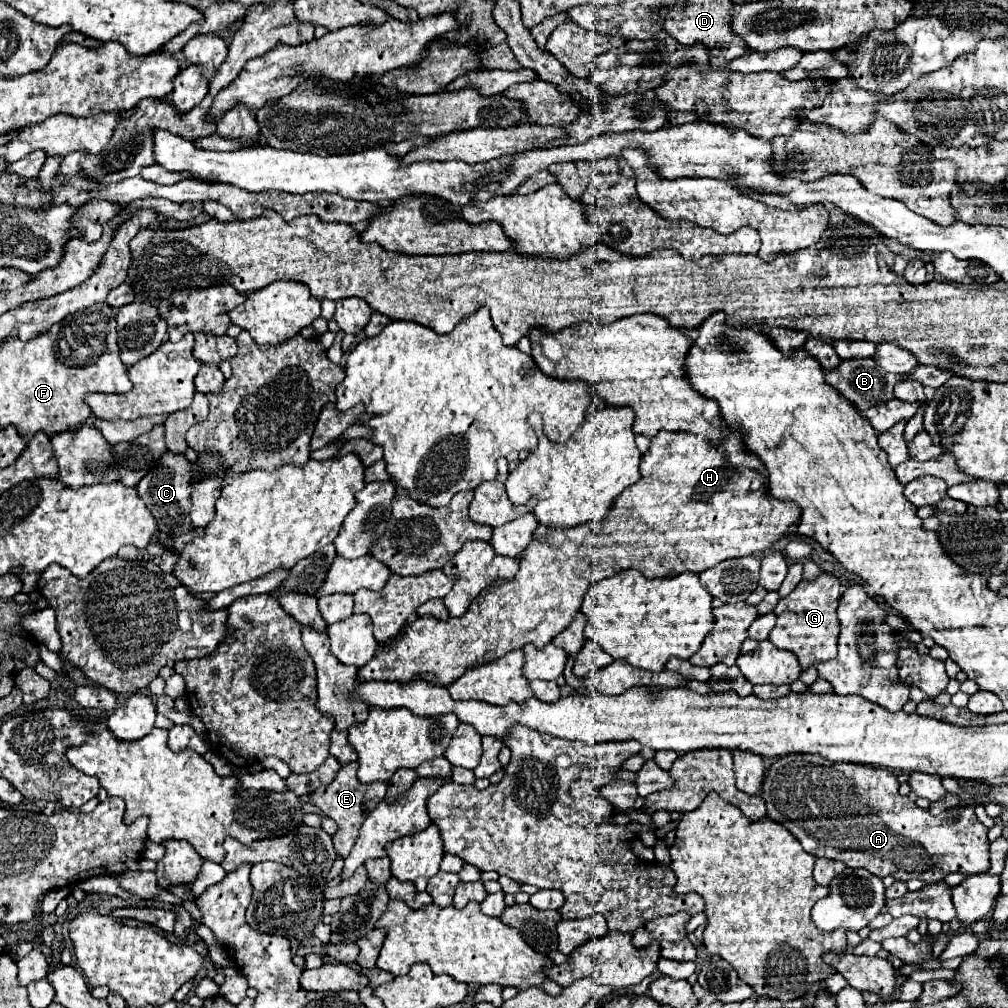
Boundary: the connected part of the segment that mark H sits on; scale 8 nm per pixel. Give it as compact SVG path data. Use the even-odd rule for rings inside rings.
M739 430L727 432L729 434L719 448L709 446L689 432L659 432L641 458L641 478L615 500L611 514L603 522L589 522L571 530L549 528L545 540L533 540L521 554L521 568L513 580L493 582L473 600L467 614L461 618L451 616L447 622L441 622L431 616L419 616L415 622L407 622L385 648L375 652L367 666L359 668L359 682L385 680L405 684L411 680L427 680L429 684L449 686L461 678L467 668L493 662L511 650L519 650L523 644L533 644L535 648L549 644L571 624L587 590L603 578L629 568L639 570L645 578L667 578L683 572L699 574L727 558L753 556L767 550L799 520L801 510L793 502L777 502L767 490L763 472L733 466L729 462L729 454L745 452L745 446Z

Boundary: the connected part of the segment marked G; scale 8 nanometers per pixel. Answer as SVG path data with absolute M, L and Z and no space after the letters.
M823 572L811 582L799 582L797 588L787 598L779 600L775 608L777 624L771 630L769 640L777 648L793 652L803 670L835 658L837 636L839 636L839 620L837 620L839 598L841 598L841 584L833 574Z

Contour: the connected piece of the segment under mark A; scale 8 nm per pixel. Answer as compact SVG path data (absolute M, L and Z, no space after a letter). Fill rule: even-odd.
M787 754L771 764L761 798L767 802L769 818L785 826L803 844L805 852L817 858L843 860L847 868L865 868L879 878L893 876L903 882L919 878L925 884L935 884L951 872L971 876L989 872L991 866L987 828L977 820L971 806L959 810L961 818L957 822L949 818L949 812L933 816L929 810L919 808L907 796L899 794L897 776L891 770L853 764L823 766L815 764L811 754Z

